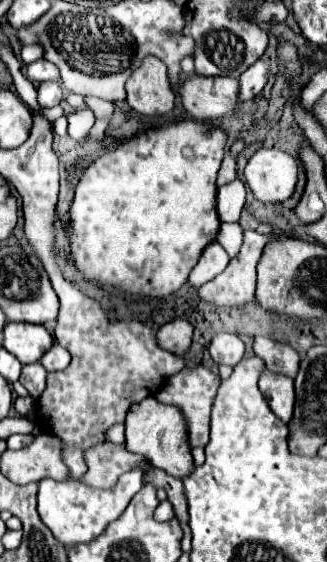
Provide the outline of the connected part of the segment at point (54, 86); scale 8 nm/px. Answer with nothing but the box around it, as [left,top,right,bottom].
[38,82,64,108]

